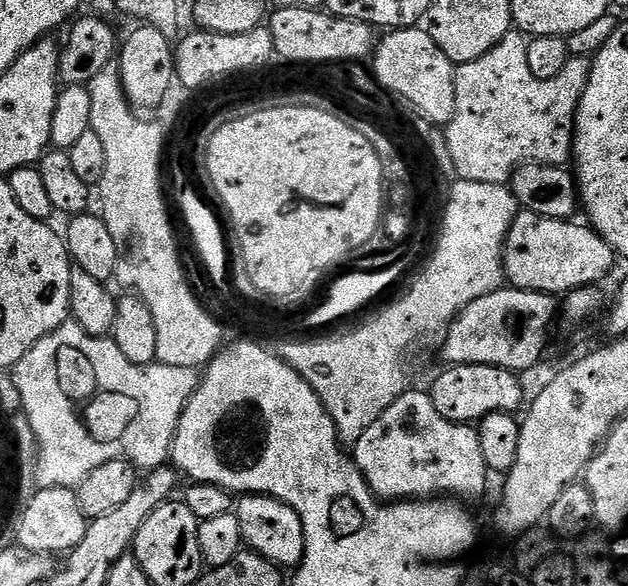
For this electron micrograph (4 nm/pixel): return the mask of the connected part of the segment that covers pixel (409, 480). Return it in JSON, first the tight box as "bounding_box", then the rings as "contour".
{"bounding_box":[352,390,488,501],"contour":[[[406,390],[378,418],[376,425],[369,427],[364,437],[353,444],[352,458],[366,478],[370,490],[383,501],[421,501],[431,497],[461,497],[466,500],[474,499],[486,491],[488,468],[484,461],[484,452],[480,449],[477,430],[465,423],[453,423],[440,417],[440,413],[436,413],[436,405],[425,390]]]}

